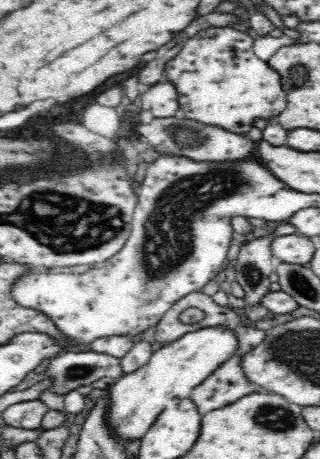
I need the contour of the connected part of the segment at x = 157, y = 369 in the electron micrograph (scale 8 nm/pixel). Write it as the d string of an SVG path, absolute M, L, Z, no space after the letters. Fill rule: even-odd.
M228 326L203 328L182 335L177 341L154 351L149 363L137 371L125 374L108 390L111 392L107 423L115 429L124 443L142 439L148 427L162 413L166 403L174 398L189 397L191 391L206 381L218 367L222 367L239 347L238 336Z

